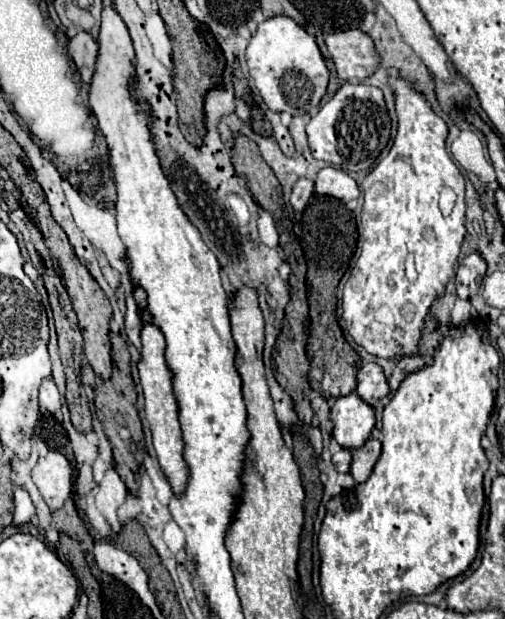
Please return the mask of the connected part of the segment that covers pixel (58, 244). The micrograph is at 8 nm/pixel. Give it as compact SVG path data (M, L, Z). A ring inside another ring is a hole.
M33 197L33 199L19 199L19 205L25 209L25 213L31 217L31 221L37 225L37 229L41 231L45 245L51 251L51 257L55 259L57 265L57 273L61 273L61 281L71 297L73 303L73 311L79 319L79 329L83 335L83 355L87 357L89 365L93 367L93 371L101 377L101 379L109 379L111 375L111 347L109 347L109 317L111 317L111 305L109 299L105 297L103 289L97 285L97 281L91 277L91 273L87 271L87 267L81 265L81 261L77 259L73 247L69 245L69 239L65 235L65 231L55 223L55 219L51 217L49 211L49 203L43 197Z

